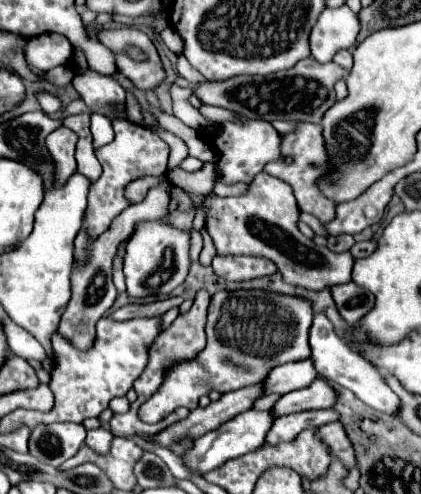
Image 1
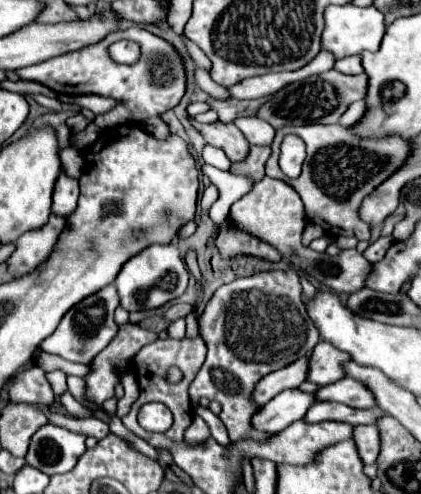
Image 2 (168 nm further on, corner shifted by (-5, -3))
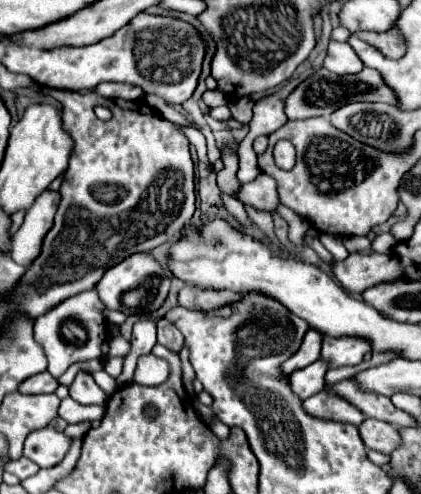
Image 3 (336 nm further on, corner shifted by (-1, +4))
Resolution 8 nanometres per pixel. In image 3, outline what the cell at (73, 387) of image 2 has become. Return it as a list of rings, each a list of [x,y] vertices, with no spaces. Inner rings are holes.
[[[80,371],[75,382],[69,386],[69,396],[82,405],[103,405],[107,402],[107,396],[103,396],[103,390],[96,384],[93,376],[85,371]]]

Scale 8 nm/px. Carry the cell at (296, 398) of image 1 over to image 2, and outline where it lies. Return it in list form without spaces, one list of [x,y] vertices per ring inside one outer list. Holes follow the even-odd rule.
[[[343,377],[337,383],[323,385],[319,391],[315,391],[315,401],[335,401],[355,409],[375,407],[375,399],[369,393],[369,389],[363,383],[349,377]]]

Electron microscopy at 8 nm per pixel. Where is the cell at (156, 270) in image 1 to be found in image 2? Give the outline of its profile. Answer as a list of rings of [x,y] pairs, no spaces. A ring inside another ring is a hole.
[[[171,243],[171,245],[151,245],[145,251],[133,255],[133,259],[129,259],[125,263],[125,267],[121,267],[115,285],[121,297],[121,307],[125,307],[127,311],[139,311],[139,309],[157,309],[167,301],[177,299],[179,295],[185,293],[189,283],[189,269],[185,265],[185,255],[181,253],[181,249]]]

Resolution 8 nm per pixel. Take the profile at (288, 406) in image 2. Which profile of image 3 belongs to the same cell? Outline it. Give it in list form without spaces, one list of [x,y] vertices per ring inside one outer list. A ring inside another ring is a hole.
[[[317,360],[317,362],[309,364],[307,368],[301,368],[299,372],[293,372],[289,376],[293,392],[297,392],[297,396],[301,400],[321,392],[323,386],[325,386],[327,370],[329,370],[329,364],[325,364],[325,360]]]

